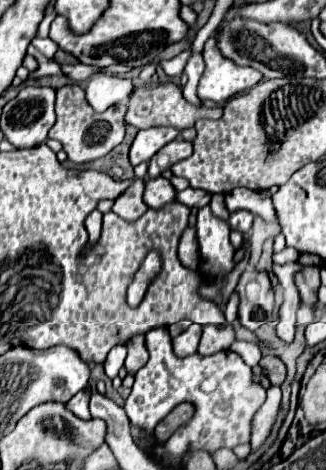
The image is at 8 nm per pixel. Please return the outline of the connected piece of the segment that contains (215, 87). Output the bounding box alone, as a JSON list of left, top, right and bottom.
[198,38,262,102]

